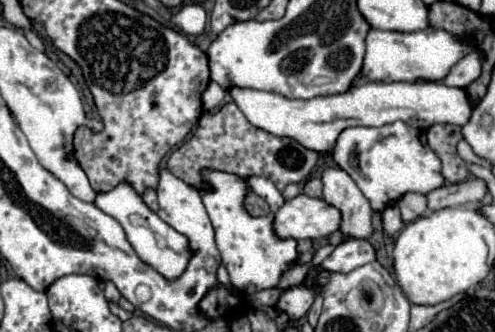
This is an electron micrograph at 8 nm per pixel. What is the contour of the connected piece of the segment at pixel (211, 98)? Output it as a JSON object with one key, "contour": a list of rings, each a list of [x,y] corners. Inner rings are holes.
{"contour":[[[210,81],[206,91],[202,93],[202,105],[206,111],[212,111],[214,107],[218,107],[222,101],[224,101],[224,95],[226,91],[220,89],[220,85],[216,85],[216,81]]]}

